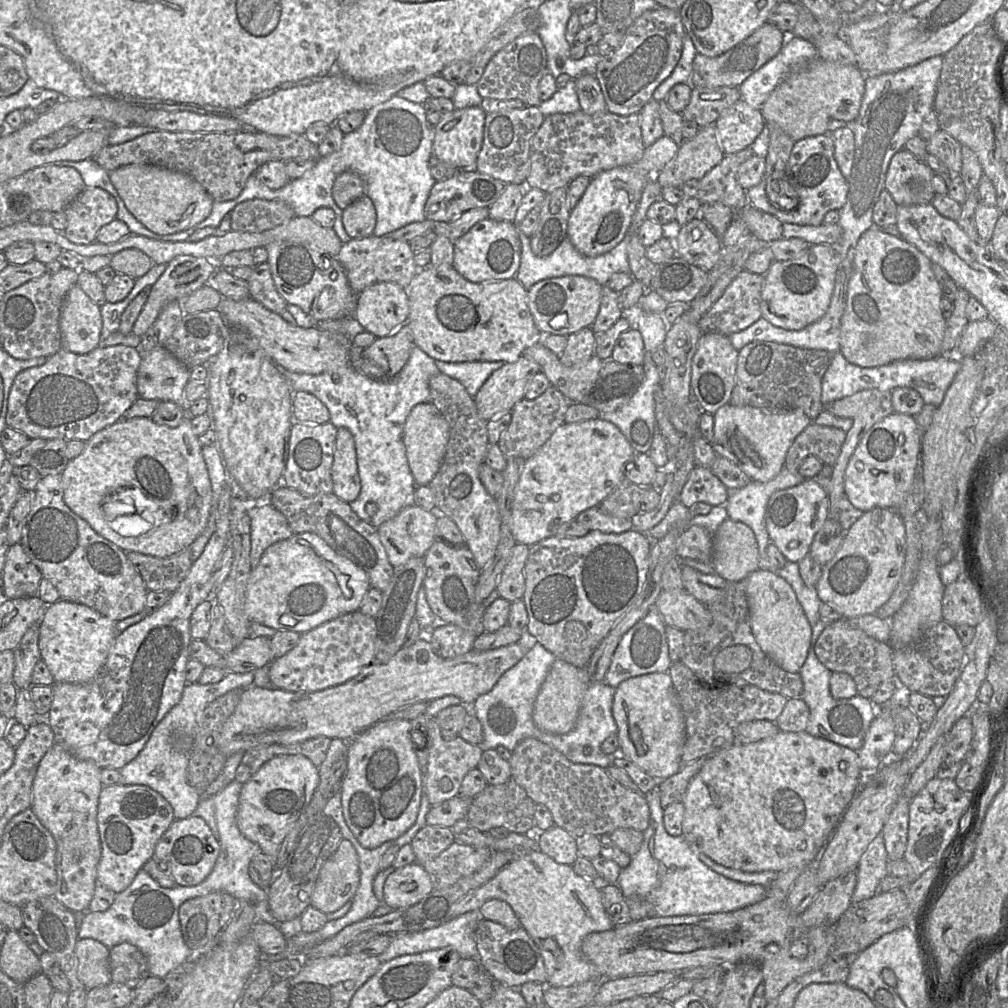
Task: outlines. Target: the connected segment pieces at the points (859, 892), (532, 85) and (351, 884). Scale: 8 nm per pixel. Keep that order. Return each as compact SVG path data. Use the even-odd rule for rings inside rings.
M879 833L869 844L856 868L857 883L852 894L852 902L859 902L875 896L879 884L886 875L888 855L884 837Z
M537 32L526 33L498 51L486 66L477 82L479 95L499 100L521 100L528 106L539 106L539 83L542 77L550 73L544 44Z
M343 838L336 851L323 864L311 897L311 906L329 914L353 898L360 881L358 854Z

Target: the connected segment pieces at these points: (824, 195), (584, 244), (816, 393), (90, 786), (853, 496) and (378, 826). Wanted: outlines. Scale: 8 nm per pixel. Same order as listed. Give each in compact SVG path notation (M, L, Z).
M830 133L805 137L794 143L785 174L788 182L795 188L799 202L793 210L783 210L774 207L766 195L766 181L763 175L761 181L746 191L748 203L753 207L771 214L782 222L819 226L823 223L825 214L830 210L840 210L847 199L848 182L842 175L834 157L834 144Z
M663 135L645 148L639 161L603 171L591 178L568 220L567 236L572 245L589 257L604 254L617 246L629 229L647 182L673 160L678 147L671 138Z
M753 341L739 350L735 386L729 403L771 410L800 409L813 422L825 409L821 402L822 378L831 360L832 354L825 350Z
M58 744L41 759L33 781L31 809L56 843L58 879L54 896L71 911L89 911L98 884L101 843L97 814L103 787L100 767L74 757Z
M894 411L872 426L857 444L845 470L845 495L851 504L862 512L877 507L898 510L914 483L921 440L922 433L912 415Z
M380 720L348 743L347 768L340 787L342 812L353 835L367 849L397 839L417 819L423 784L410 730L409 720Z

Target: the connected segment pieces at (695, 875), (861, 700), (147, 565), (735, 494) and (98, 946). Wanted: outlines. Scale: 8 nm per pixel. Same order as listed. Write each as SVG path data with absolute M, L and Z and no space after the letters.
M659 785L645 797L650 809L649 826L643 831L644 840L639 852L632 857L631 863L622 869L617 881L617 885L626 899L645 899L654 906L654 917L671 917L732 912L760 902L766 897L764 886L737 882L722 876L699 859L682 835L675 837L667 833L664 826L664 808L661 806Z
M820 619L813 626L808 655L800 670L803 682L803 691L800 697L807 704L810 711L809 721L805 731L814 737L832 741L858 752L863 745L869 726L876 716L876 708L870 699L859 695L838 700L832 697L829 689L829 679L832 672L819 661L815 653L817 639L822 631L831 623L833 622Z
M189 547L164 558L132 551L126 556L139 571L148 591L174 592L193 564Z
M783 467L780 473L770 481L751 480L743 488L728 489L726 501L728 518L746 524L754 532L759 547L759 569L769 570L772 568L766 553L766 548L771 541L765 520L766 507L770 497L776 491L794 487L805 480L807 479L798 471L791 472Z
M91 938L78 939L75 952L77 974L86 989L108 986L112 982L110 949L107 946Z

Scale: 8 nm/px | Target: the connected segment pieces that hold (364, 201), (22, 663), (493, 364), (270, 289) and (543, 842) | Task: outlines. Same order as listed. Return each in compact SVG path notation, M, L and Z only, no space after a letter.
M364 195L347 206L342 213L345 231L352 239L373 235L377 214L372 200Z
M36 622L31 625L13 650L15 668L12 681L18 689L31 687L33 669L41 659L39 649L40 623Z
M436 360L439 372L458 380L471 397L474 397L489 376L502 367L501 361L470 361L451 363Z
M264 262L251 268L251 276L247 280L250 298L280 315L286 310L287 302L275 287L269 264Z
M554 826L536 837L537 848L557 863L572 866L579 856L579 841L565 829Z

